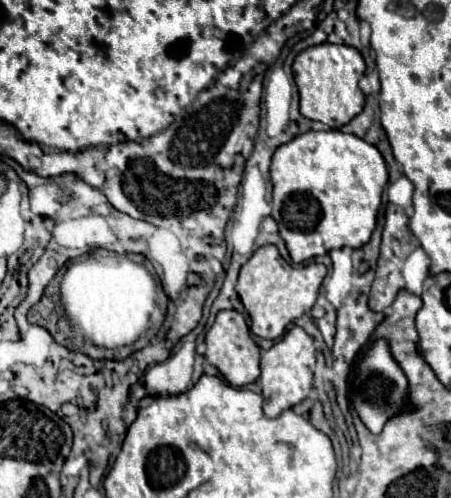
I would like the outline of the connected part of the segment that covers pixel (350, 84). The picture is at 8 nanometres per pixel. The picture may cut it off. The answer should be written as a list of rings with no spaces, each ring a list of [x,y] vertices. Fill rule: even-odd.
[[[317,44],[297,54],[293,62],[293,76],[299,88],[301,114],[309,120],[319,120],[329,128],[341,128],[361,114],[365,96],[359,88],[359,78],[365,74],[361,54],[343,44]]]

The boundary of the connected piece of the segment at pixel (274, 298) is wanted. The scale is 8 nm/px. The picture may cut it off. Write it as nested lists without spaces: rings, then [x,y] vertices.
[[[275,246],[257,248],[255,254],[241,266],[237,282],[237,294],[251,318],[251,332],[267,340],[281,338],[285,334],[285,326],[311,310],[325,274],[327,268],[323,264],[293,268],[281,258]]]

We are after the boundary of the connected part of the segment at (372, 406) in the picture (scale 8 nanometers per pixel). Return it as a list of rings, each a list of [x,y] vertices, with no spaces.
[[[385,338],[375,340],[367,348],[363,358],[359,360],[357,374],[353,376],[353,380],[349,384],[349,398],[351,398],[351,404],[353,404],[355,412],[359,414],[361,422],[373,434],[379,434],[383,430],[383,426],[391,418],[399,416],[399,412],[405,412],[405,408],[409,406],[409,382],[407,382],[407,376],[401,370],[401,366],[397,364],[397,360],[393,358],[389,342]]]

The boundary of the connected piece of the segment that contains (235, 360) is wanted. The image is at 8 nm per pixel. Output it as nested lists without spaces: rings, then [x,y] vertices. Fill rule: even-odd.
[[[221,310],[217,314],[215,324],[211,326],[211,330],[205,336],[205,344],[207,344],[205,360],[209,364],[213,364],[231,386],[245,386],[245,384],[251,384],[259,378],[259,374],[261,374],[259,372],[261,350],[253,342],[243,314],[239,314],[237,310]]]

